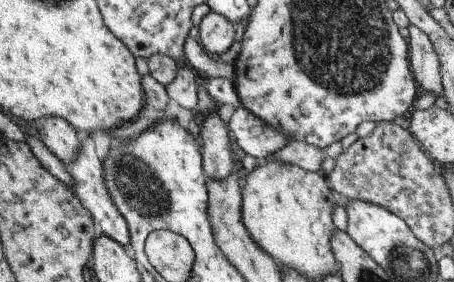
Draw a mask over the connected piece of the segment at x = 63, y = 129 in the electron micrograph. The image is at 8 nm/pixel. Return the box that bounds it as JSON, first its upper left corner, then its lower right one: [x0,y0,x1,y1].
[37,117,79,163]

